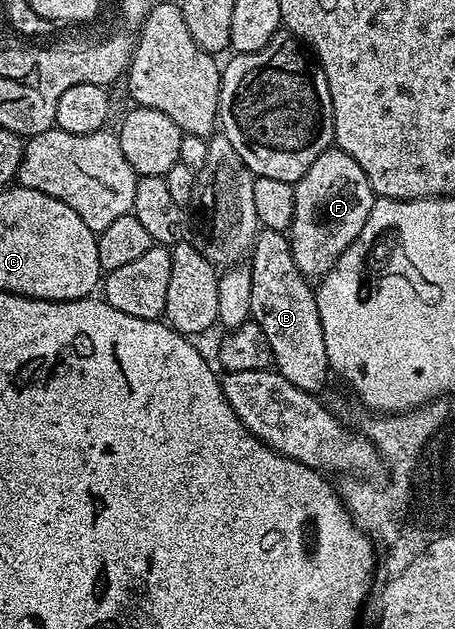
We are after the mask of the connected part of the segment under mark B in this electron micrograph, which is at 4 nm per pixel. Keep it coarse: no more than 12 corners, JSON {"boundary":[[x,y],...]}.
{"boundary":[[259,229],[253,322],[273,369],[317,395],[332,374],[315,287],[289,237]]}

